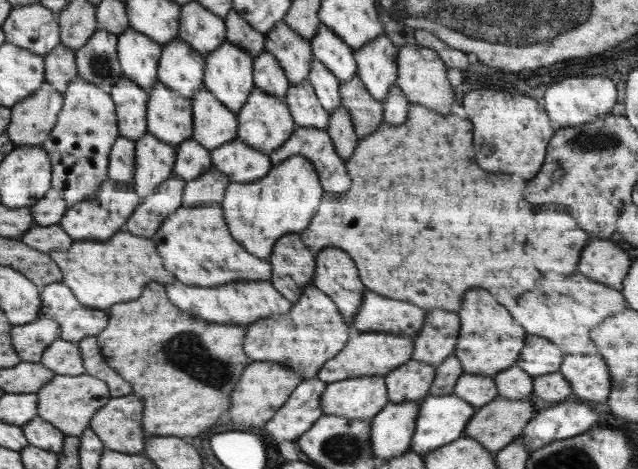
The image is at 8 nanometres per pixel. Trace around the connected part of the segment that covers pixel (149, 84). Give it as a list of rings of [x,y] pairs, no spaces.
[[[131,27],[119,38],[119,65],[124,78],[138,83],[148,94],[159,84],[159,58],[163,46]]]

